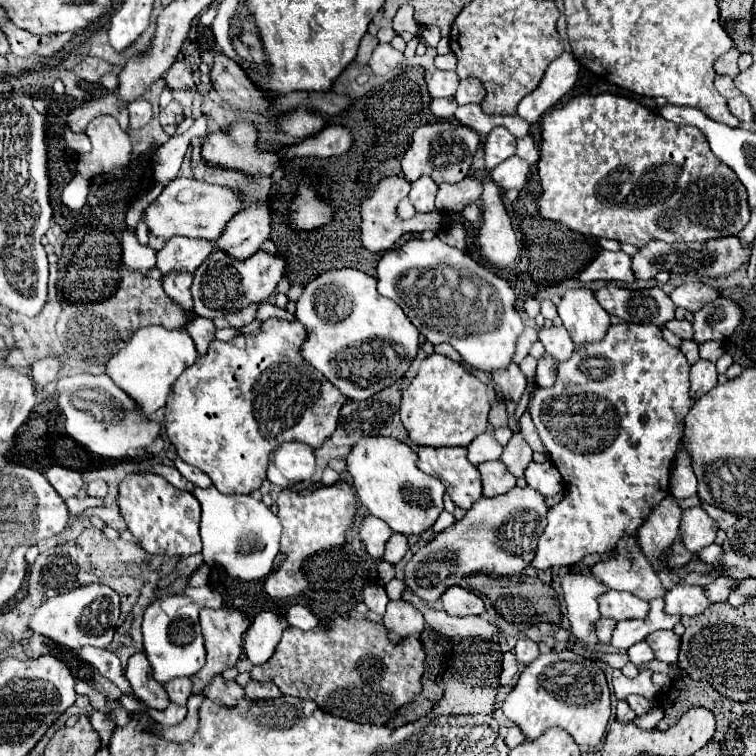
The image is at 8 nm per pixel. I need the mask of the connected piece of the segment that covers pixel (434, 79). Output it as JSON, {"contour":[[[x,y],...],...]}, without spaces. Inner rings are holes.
{"contour":[[[435,70],[429,80],[427,80],[429,94],[433,98],[443,98],[443,96],[455,96],[459,88],[459,76],[457,72],[445,72],[445,70]]]}

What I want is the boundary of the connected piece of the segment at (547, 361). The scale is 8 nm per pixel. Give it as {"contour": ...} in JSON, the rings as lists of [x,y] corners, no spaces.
{"contour":[[[543,356],[539,360],[539,366],[537,366],[537,378],[535,378],[535,384],[539,388],[549,388],[553,382],[555,382],[555,376],[557,376],[557,360],[553,356]]]}

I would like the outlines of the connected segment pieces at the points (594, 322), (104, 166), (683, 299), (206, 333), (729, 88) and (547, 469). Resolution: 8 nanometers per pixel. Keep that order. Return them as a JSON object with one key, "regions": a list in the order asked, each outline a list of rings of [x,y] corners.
{"regions":[[[[589,288],[565,290],[557,310],[575,346],[601,340],[609,328],[609,314],[599,306],[595,292]]],[[[97,116],[89,122],[85,134],[93,148],[77,164],[77,171],[83,178],[90,180],[93,176],[109,174],[131,162],[131,138],[119,128],[113,116]]],[[[699,282],[683,284],[669,292],[669,298],[673,300],[673,304],[677,308],[685,308],[689,312],[697,312],[699,308],[703,308],[703,304],[707,304],[707,300],[711,300],[715,296],[717,296],[717,292],[713,288],[699,284]]],[[[197,316],[195,320],[191,320],[191,322],[185,326],[185,330],[187,330],[189,336],[193,338],[193,342],[195,342],[195,346],[197,346],[197,352],[199,352],[199,354],[205,354],[209,342],[215,338],[215,324],[213,324],[213,320],[209,320],[209,318],[199,318],[199,316]]],[[[715,76],[715,88],[725,98],[733,98],[739,94],[739,90],[733,86],[733,78],[729,78],[729,76]]],[[[547,460],[543,464],[537,464],[537,462],[531,462],[527,468],[525,468],[525,480],[531,488],[539,490],[543,496],[553,496],[557,492],[561,492],[565,488],[557,468]]]]}

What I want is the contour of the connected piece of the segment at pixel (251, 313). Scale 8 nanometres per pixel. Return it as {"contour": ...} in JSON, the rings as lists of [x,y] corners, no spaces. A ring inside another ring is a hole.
{"contour":[[[249,304],[249,306],[241,308],[241,310],[235,310],[235,312],[227,314],[225,318],[233,328],[243,328],[243,326],[247,326],[247,324],[251,324],[255,320],[257,310],[259,310],[259,304]]]}

